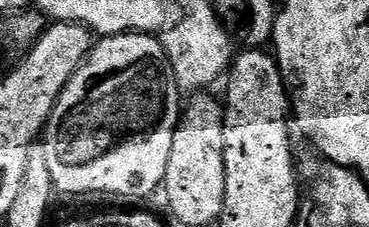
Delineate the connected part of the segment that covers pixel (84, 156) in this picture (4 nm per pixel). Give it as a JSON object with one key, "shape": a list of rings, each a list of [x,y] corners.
{"shape":[[[116,33],[97,40],[80,70],[66,83],[62,95],[42,134],[44,153],[57,194],[84,197],[87,193],[109,193],[112,197],[148,197],[164,183],[174,147],[176,129],[180,128],[182,94],[175,73],[164,53],[159,36],[150,33]]]}

